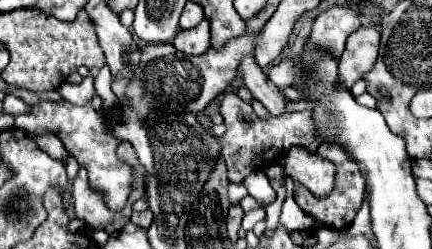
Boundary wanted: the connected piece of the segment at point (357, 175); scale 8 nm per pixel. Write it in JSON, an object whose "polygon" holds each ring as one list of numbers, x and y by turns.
{"polygon":[[321,143,315,151,317,155,321,155,323,159,329,159,335,165,335,187,327,197,313,197,311,191,305,191,305,185,295,181,295,201,297,205,305,211,311,213,315,219,319,219,321,223,325,223,331,229,345,229,349,227,349,223,355,219,357,211,363,205,365,199,365,179,357,167,357,163,335,143]]}

